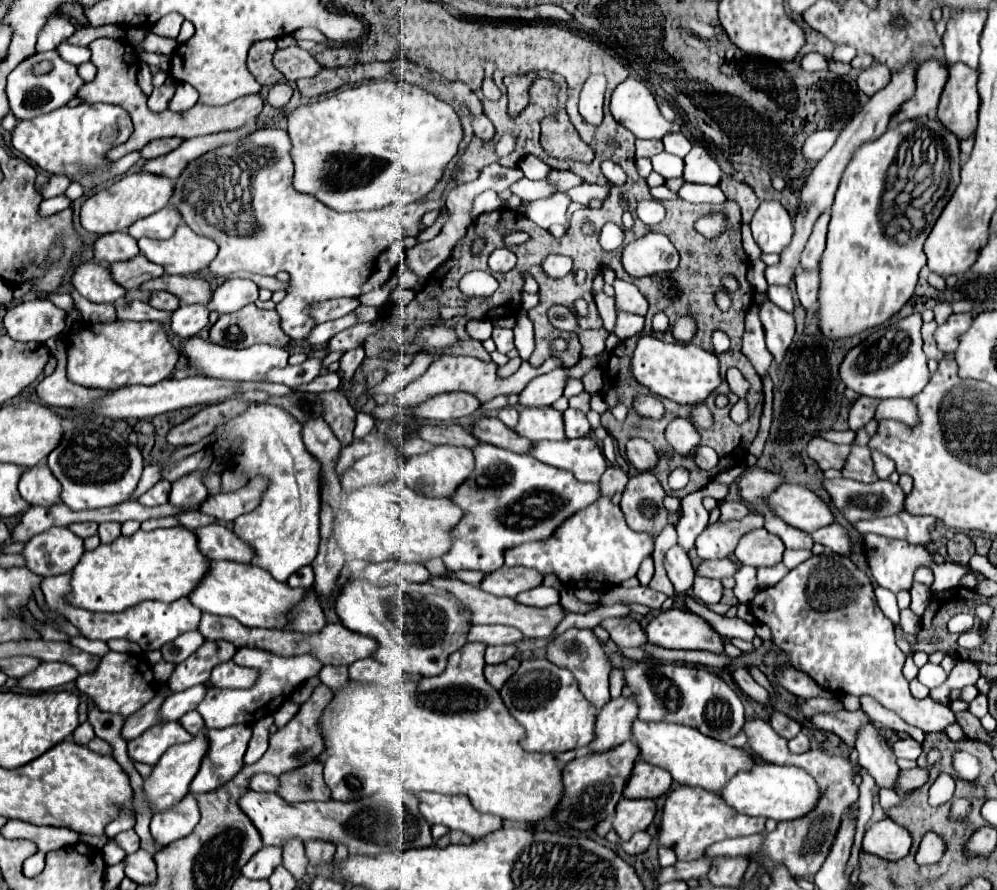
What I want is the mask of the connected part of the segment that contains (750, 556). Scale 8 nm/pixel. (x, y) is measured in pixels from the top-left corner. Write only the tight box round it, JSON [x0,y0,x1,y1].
[734,528,784,568]

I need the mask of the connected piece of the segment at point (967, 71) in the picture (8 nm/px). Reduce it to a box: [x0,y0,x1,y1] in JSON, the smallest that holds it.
[938,62,980,138]

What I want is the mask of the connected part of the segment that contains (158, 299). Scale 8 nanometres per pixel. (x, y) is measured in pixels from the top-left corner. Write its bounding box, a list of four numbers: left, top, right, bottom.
[150,292,180,312]

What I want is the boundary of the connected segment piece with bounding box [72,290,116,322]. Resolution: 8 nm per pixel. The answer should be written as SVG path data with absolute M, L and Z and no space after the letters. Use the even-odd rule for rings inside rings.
M72 290L72 296L74 296L84 320L88 320L88 322L112 322L116 318L112 304L92 304L92 302L76 296L76 290Z

